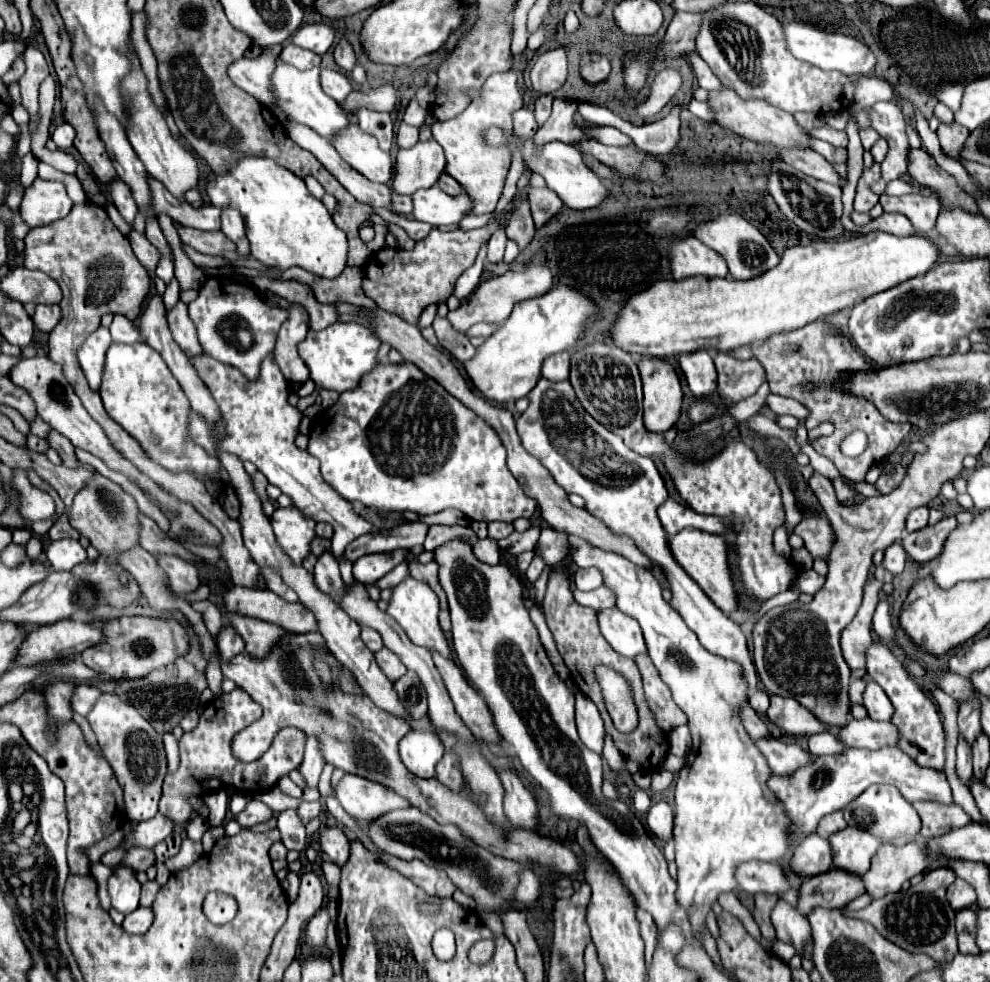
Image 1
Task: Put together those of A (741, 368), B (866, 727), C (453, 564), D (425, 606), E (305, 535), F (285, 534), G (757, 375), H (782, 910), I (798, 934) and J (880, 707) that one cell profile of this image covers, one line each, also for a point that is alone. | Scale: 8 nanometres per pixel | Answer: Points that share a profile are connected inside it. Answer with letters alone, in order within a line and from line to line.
A G
B
C
D
E F
H I
J

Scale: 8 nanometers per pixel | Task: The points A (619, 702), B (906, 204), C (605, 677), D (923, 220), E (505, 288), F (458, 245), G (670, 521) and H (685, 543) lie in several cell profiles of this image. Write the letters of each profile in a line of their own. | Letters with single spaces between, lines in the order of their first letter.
A C
B D
E
F
G
H

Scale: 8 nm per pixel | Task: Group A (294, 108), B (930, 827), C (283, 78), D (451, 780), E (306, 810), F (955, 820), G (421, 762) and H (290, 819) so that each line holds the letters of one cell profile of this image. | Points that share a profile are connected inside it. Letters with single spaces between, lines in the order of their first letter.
A C
B F
D
E
G
H

